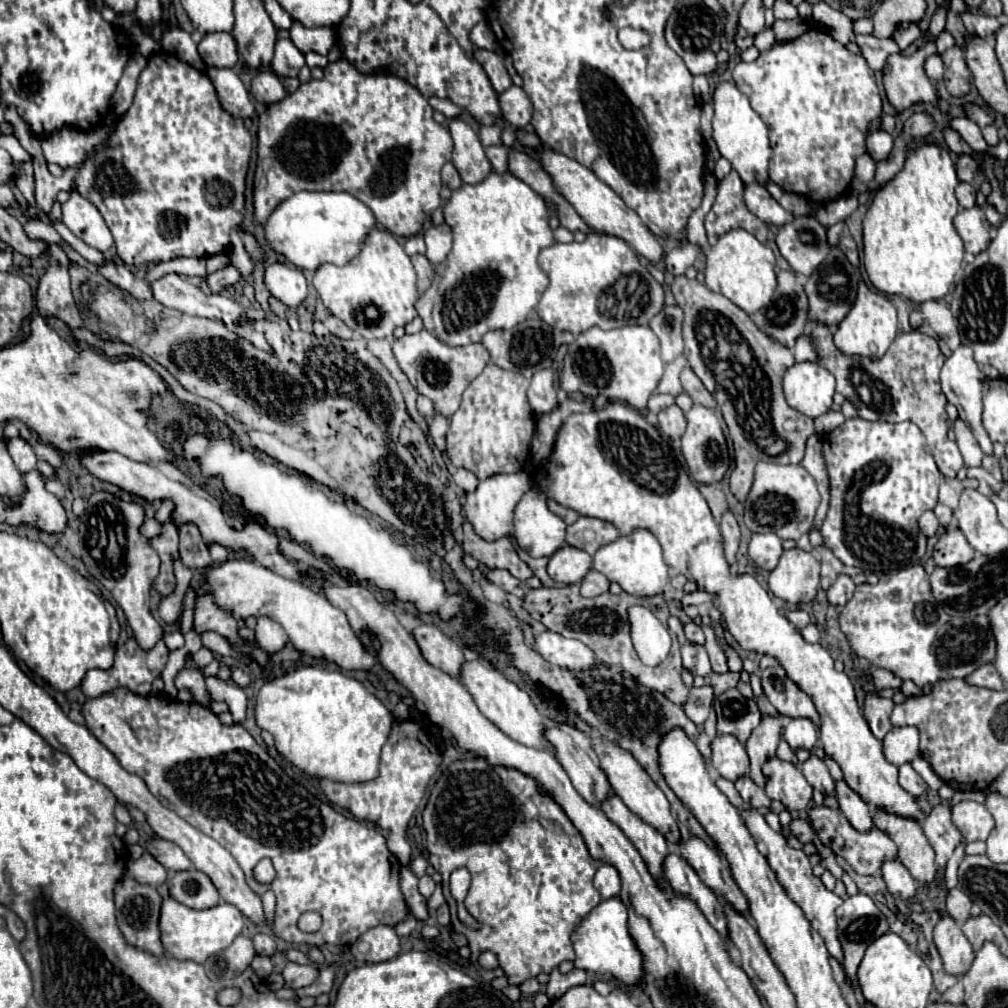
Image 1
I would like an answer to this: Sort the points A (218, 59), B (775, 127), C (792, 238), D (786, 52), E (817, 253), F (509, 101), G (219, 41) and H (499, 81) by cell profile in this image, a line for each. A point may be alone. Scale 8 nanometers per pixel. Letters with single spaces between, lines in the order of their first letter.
A G
B D
C E
F
H

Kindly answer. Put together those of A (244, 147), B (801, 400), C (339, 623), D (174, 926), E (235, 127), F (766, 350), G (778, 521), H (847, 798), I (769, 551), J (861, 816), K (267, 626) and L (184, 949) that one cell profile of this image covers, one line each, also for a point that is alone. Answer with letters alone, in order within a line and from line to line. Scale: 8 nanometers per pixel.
A E
B
C
D L
F
G
H J
I
K

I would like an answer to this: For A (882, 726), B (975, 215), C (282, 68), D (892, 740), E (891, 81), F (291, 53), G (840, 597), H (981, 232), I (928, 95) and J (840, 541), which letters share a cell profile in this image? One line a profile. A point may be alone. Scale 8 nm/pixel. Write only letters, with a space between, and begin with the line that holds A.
A
B H
C F
D
E I
G
J

